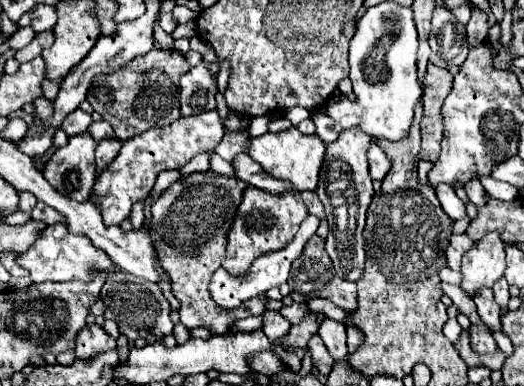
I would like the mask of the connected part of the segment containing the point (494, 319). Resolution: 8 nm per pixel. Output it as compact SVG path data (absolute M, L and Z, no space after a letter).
M492 289L480 291L480 295L474 297L474 303L476 303L478 315L486 323L486 327L490 331L502 331L502 325L500 325L500 307L498 307L498 303L492 297Z

